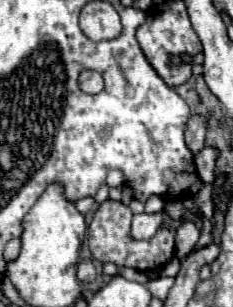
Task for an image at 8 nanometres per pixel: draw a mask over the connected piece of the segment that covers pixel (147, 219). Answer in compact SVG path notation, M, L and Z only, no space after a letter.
M139 213L133 217L131 237L133 239L149 239L161 227L163 213Z

